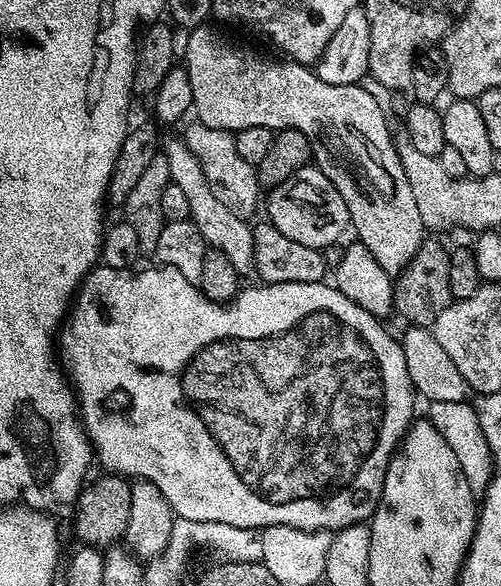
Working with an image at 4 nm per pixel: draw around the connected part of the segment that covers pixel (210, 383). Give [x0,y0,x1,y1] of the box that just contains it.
[56,266,416,532]

